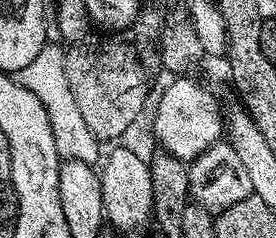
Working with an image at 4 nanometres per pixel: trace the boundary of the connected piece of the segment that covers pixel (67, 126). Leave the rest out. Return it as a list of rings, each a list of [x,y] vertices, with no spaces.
[[[50,42],[40,50],[42,60],[38,60],[38,68],[30,68],[30,72],[26,72],[26,80],[30,80],[30,84],[34,84],[34,88],[38,88],[36,98],[42,103],[48,114],[48,122],[52,126],[59,157],[62,160],[75,160],[94,166],[100,160],[100,154],[98,156],[100,141],[94,137],[92,130],[88,130],[88,126],[84,126],[84,118],[81,117],[80,110],[76,110],[76,98],[70,100],[72,86],[66,88],[68,80],[62,80],[64,68],[58,68],[58,64],[64,64],[66,48],[61,43],[58,44]]]

